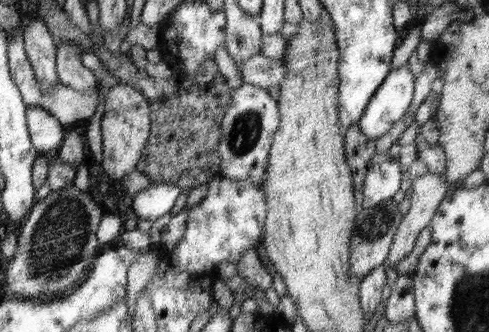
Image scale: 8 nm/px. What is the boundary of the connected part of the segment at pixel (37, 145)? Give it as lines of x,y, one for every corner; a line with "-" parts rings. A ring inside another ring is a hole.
27,105
28,132
34,149
40,153
56,149
64,141
66,128
46,108

